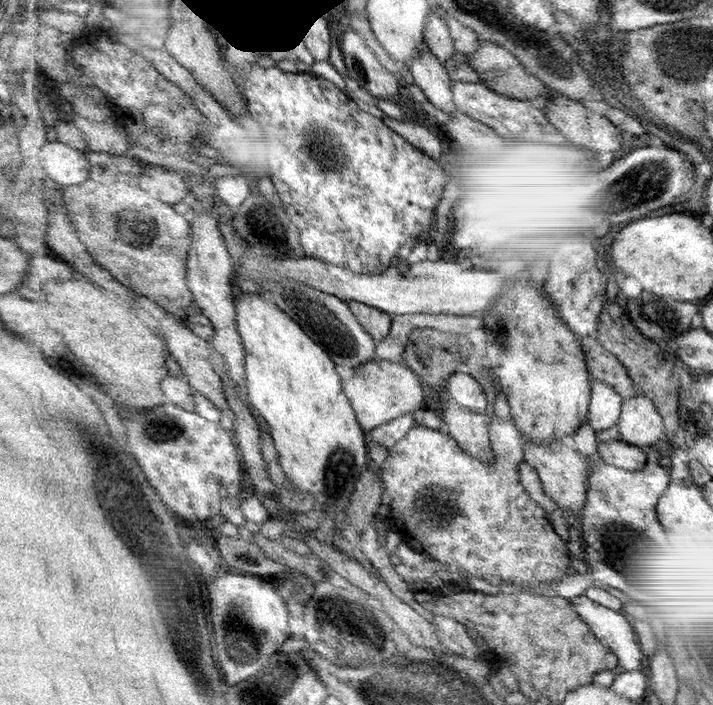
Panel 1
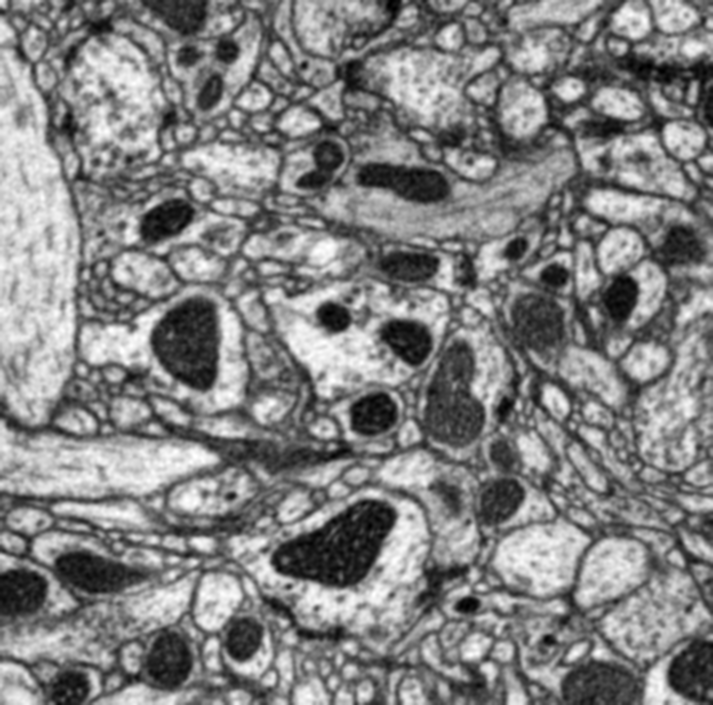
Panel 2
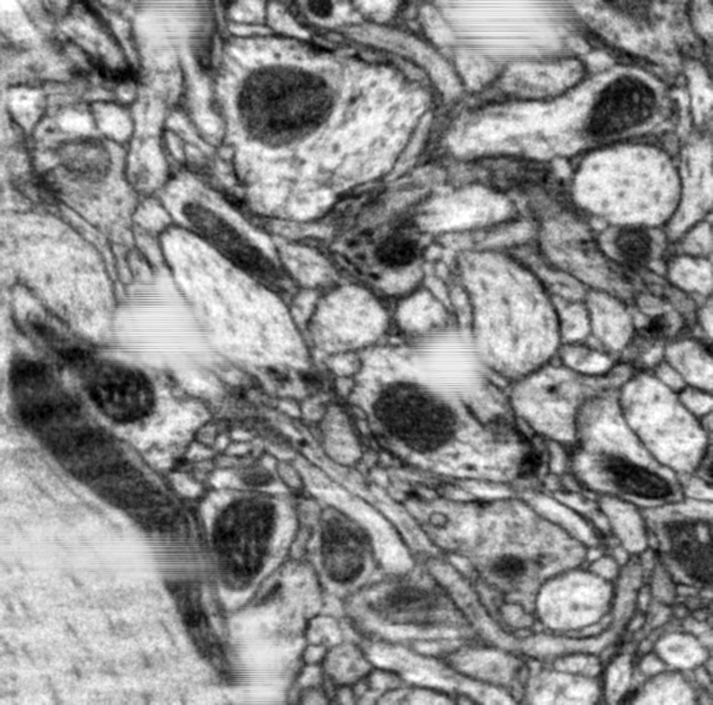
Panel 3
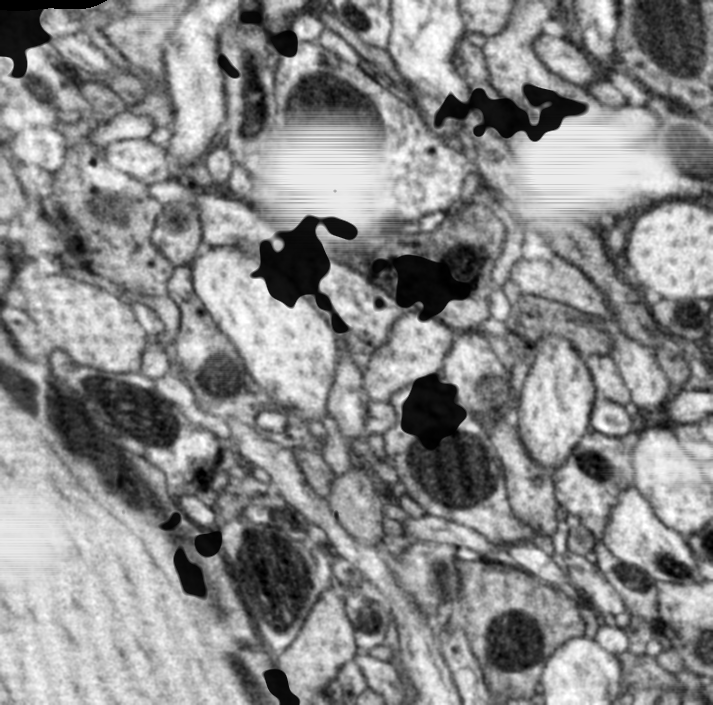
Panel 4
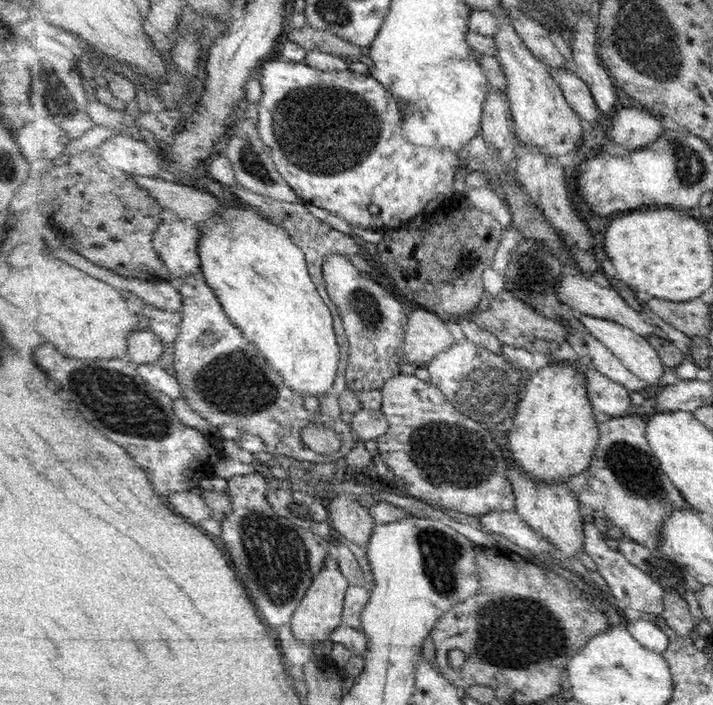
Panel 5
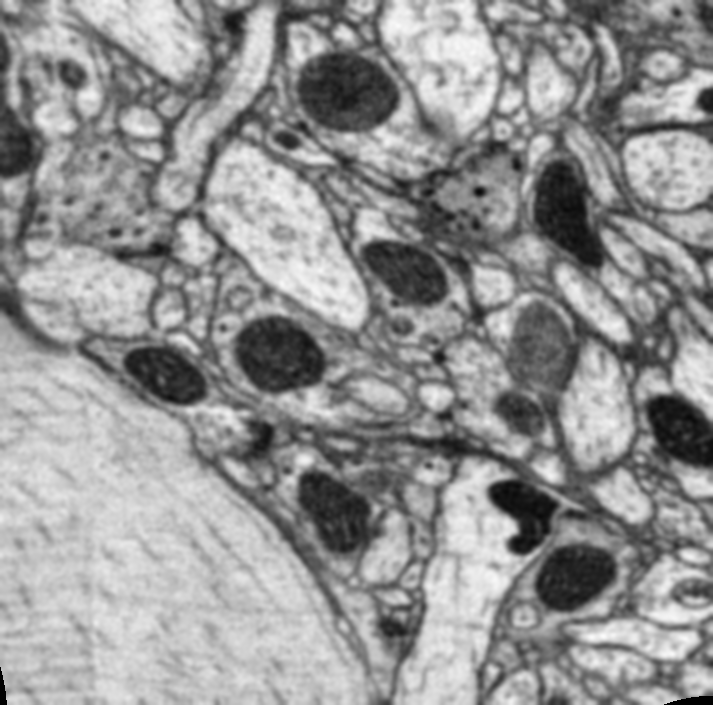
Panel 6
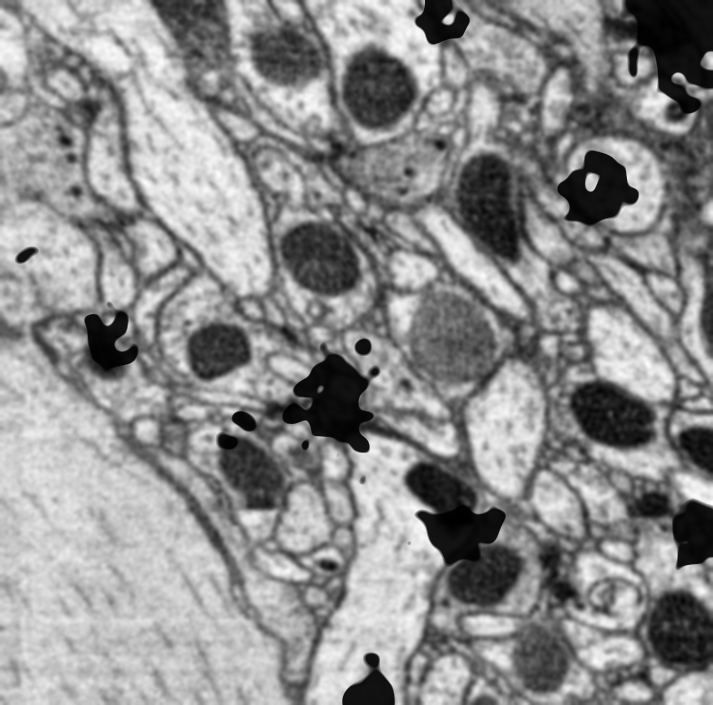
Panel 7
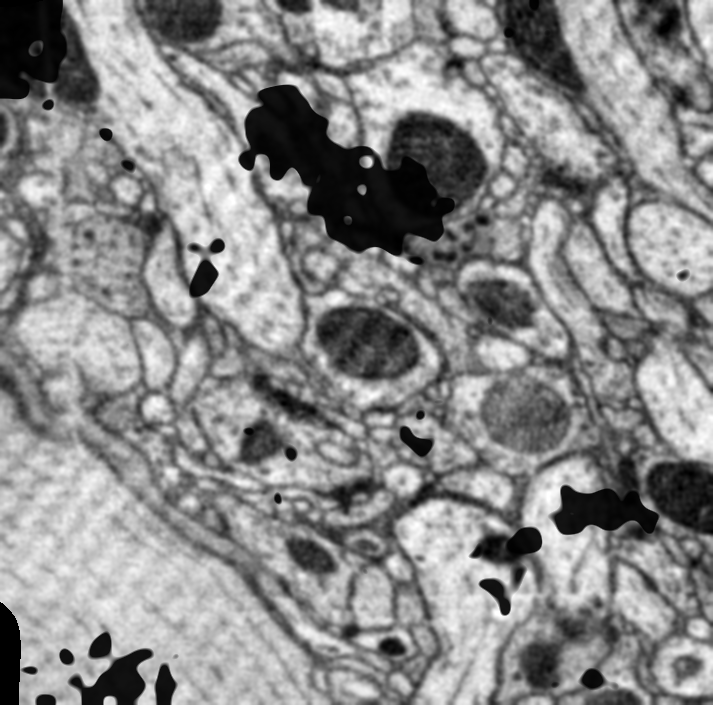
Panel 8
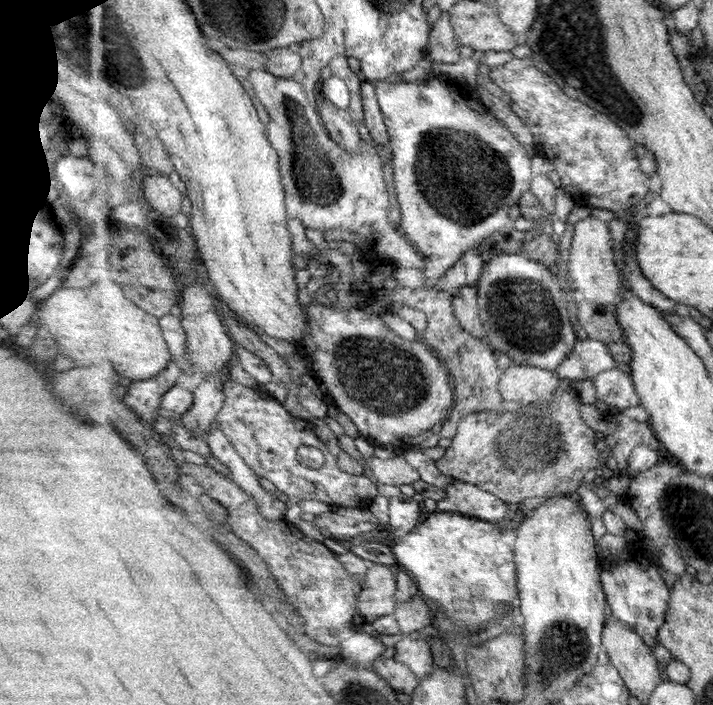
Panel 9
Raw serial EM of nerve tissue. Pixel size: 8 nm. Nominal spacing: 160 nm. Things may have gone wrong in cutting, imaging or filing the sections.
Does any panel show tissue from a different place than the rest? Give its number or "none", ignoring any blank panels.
2

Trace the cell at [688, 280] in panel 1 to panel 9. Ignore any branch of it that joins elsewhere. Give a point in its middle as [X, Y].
[677, 253]

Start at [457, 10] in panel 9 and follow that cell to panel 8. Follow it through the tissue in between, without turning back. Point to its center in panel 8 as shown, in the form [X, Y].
[467, 16]

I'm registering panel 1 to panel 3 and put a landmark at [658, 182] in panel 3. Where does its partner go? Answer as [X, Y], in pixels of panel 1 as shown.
[689, 254]

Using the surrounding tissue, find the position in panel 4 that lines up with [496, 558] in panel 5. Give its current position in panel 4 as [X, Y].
[494, 572]

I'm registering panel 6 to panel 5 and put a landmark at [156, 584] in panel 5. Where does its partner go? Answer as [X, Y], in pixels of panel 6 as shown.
[227, 555]

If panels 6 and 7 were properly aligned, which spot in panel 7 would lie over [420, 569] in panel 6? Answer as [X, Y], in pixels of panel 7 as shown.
[341, 553]

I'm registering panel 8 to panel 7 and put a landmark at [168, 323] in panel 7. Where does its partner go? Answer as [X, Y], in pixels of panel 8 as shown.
[214, 407]

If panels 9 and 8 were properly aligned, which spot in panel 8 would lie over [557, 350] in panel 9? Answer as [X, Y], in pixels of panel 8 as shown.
[541, 335]

